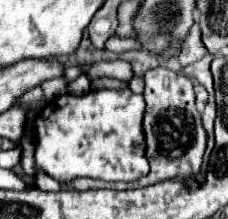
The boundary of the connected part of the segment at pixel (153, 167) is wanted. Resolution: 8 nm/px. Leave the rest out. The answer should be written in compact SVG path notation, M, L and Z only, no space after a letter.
M150 69L144 75L144 135L146 135L146 157L150 161L150 173L134 182L105 182L96 179L72 179L68 183L58 183L44 171L36 175L36 187L42 191L88 191L90 189L113 189L123 191L154 185L172 177L182 177L184 183L194 185L202 167L202 157L206 149L206 131L202 127L202 117L196 109L196 95L192 81L184 73L170 69Z

